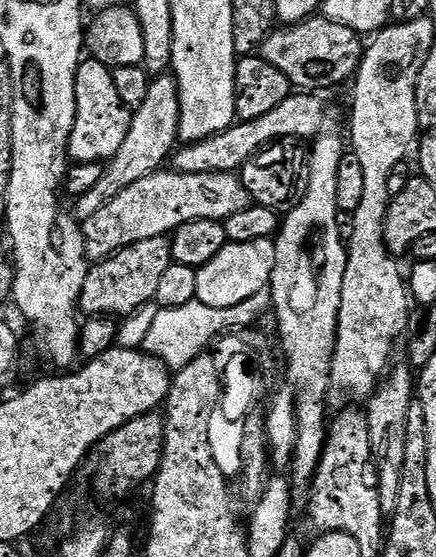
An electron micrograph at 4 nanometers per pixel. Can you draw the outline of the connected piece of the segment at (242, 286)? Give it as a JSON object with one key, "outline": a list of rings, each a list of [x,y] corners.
{"outline":[[[271,239],[252,240],[251,242],[227,241],[226,246],[208,264],[197,267],[196,276],[196,301],[206,304],[208,308],[232,308],[236,304],[244,304],[252,296],[263,293],[269,287],[272,268],[276,264],[276,252],[274,242]]]}

